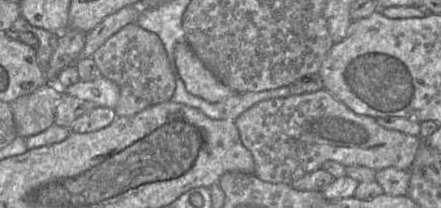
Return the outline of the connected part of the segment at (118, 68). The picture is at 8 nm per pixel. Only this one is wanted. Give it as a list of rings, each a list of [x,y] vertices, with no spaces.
[[[136,23],[128,24],[112,35],[93,53],[92,59],[102,76],[115,82],[120,88],[119,100],[114,107],[118,117],[133,116],[150,106],[171,100],[174,94],[176,88],[175,76],[161,39],[155,33],[146,31]]]

